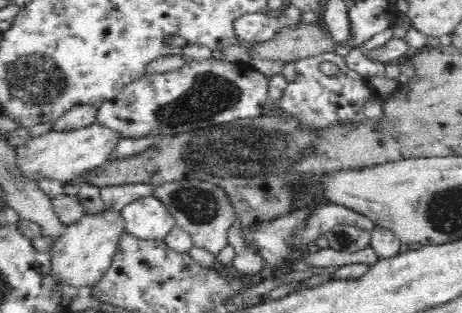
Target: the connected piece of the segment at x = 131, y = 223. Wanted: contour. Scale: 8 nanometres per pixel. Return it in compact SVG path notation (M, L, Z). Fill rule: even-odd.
M152 195L127 203L120 211L123 228L141 239L161 239L175 226L169 210Z

